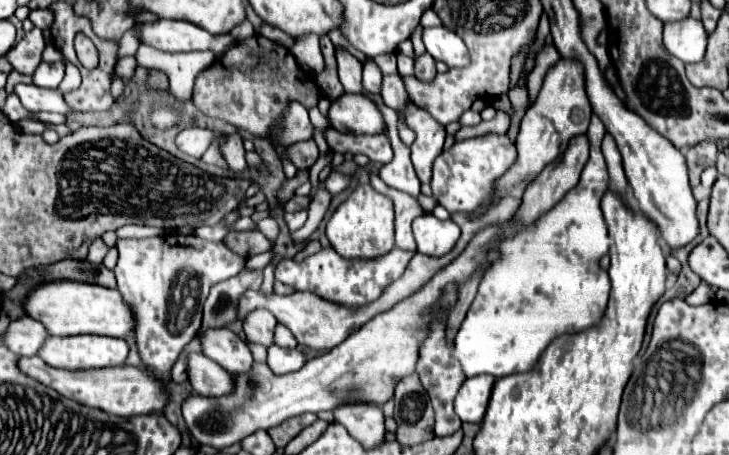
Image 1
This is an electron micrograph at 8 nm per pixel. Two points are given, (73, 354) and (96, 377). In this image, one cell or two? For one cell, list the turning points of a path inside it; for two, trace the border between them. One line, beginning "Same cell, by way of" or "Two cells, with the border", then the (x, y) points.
Two cells, with the border (37, 355), (40, 356), (47, 364), (50, 364), (53, 368), (62, 368), (67, 370), (88, 370), (91, 368), (108, 368), (124, 365)

